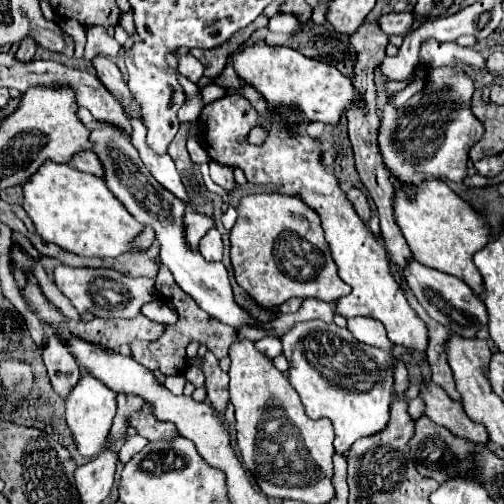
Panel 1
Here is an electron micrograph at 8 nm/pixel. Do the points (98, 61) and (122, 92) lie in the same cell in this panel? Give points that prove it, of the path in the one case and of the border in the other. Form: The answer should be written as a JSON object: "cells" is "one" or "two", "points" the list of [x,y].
{"cells":"one","points":[[108,77]]}

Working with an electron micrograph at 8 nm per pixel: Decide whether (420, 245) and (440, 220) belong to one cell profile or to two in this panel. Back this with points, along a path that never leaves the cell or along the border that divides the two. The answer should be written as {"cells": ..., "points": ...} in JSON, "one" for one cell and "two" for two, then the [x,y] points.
{"cells":"one","points":[[422,227]]}

